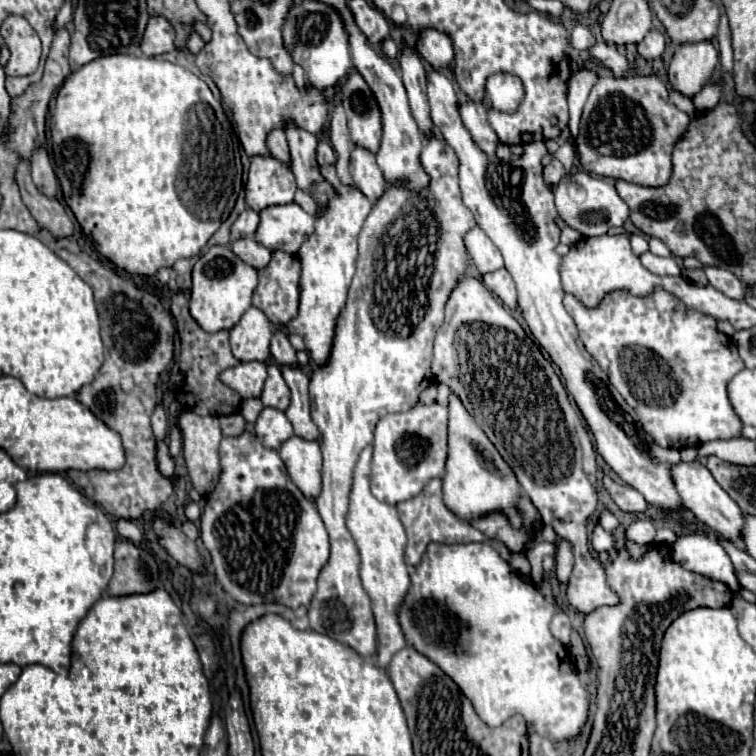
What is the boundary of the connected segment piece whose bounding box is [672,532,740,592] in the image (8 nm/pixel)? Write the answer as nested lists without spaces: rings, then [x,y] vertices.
[[[702,532],[678,536],[678,540],[672,544],[672,558],[686,570],[712,580],[720,580],[734,592],[740,590],[730,556],[726,556],[722,544],[718,544],[718,540],[712,536],[706,536]]]

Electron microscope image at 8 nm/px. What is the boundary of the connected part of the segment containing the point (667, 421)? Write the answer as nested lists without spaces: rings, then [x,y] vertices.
[[[656,288],[650,296],[638,298],[624,290],[614,290],[596,308],[586,308],[574,296],[564,296],[564,306],[576,322],[580,340],[586,352],[608,374],[610,384],[620,392],[630,408],[638,414],[642,428],[662,448],[686,448],[700,446],[710,440],[726,440],[740,436],[742,422],[734,414],[728,400],[726,384],[736,376],[744,364],[734,348],[734,342],[716,328],[712,316],[688,310],[678,298],[662,288]]]

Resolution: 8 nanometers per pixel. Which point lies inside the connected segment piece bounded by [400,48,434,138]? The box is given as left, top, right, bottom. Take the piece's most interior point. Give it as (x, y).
(413, 72)

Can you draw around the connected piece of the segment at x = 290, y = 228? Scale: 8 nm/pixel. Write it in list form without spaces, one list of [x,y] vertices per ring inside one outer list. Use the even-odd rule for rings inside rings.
[[[296,202],[276,204],[260,212],[256,240],[270,250],[296,254],[302,242],[314,232],[314,218]]]

